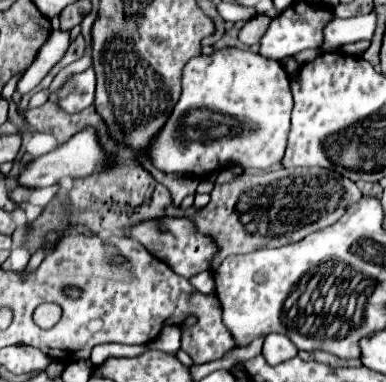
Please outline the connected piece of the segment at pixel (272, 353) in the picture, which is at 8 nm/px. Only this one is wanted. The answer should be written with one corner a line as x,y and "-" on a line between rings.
271,334
263,344
263,356
269,364
279,364
287,358
293,358
297,352
299,350
283,334

